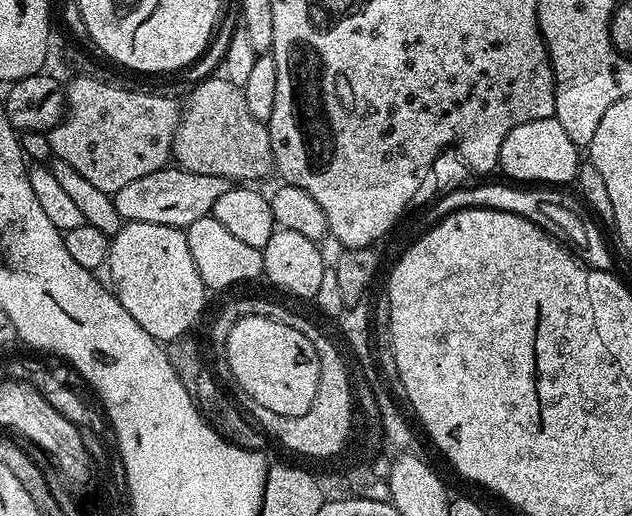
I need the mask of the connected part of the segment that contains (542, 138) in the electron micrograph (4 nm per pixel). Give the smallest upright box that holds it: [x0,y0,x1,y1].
[498,117,580,185]

